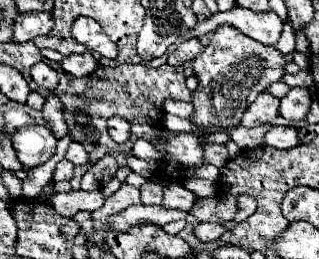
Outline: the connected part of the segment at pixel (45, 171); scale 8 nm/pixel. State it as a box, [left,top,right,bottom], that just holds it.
[23,135,73,197]

